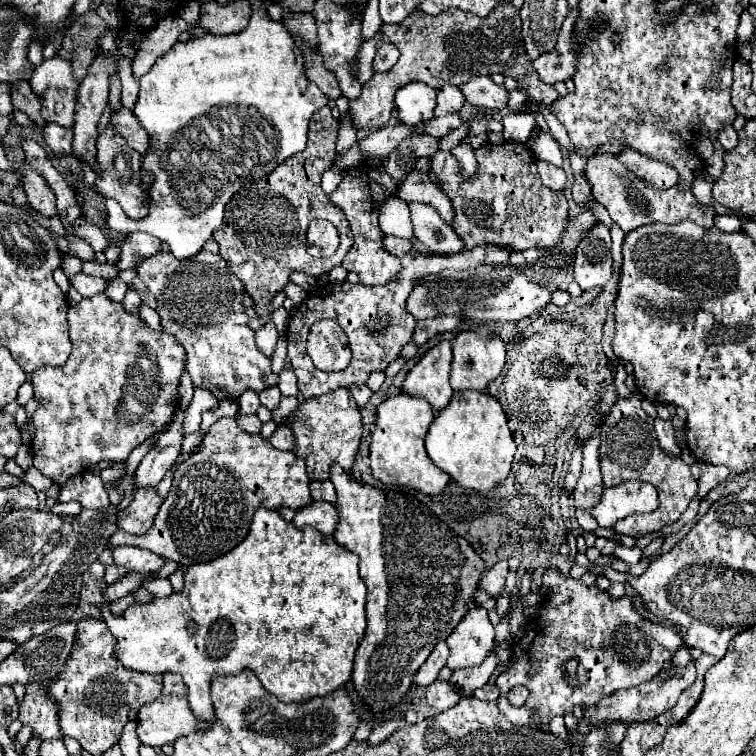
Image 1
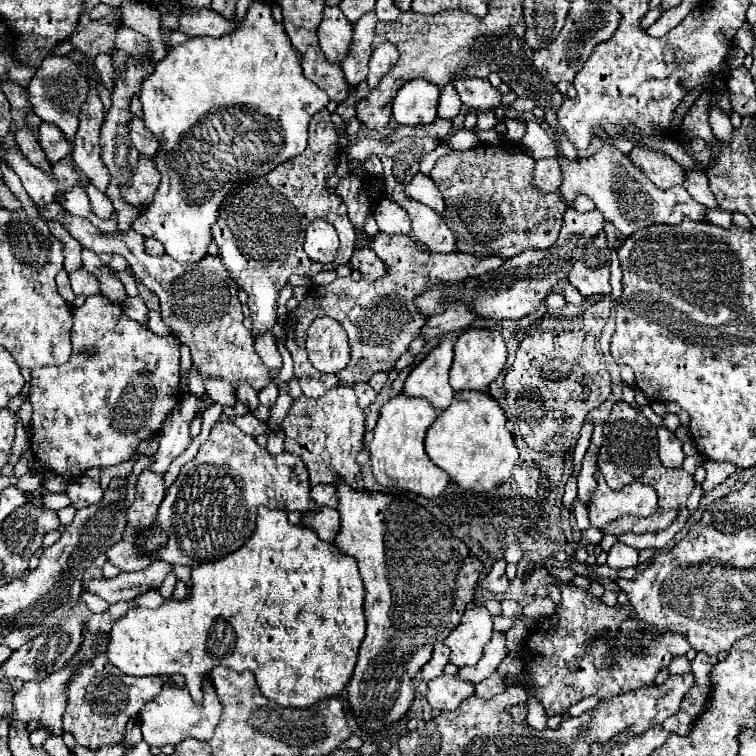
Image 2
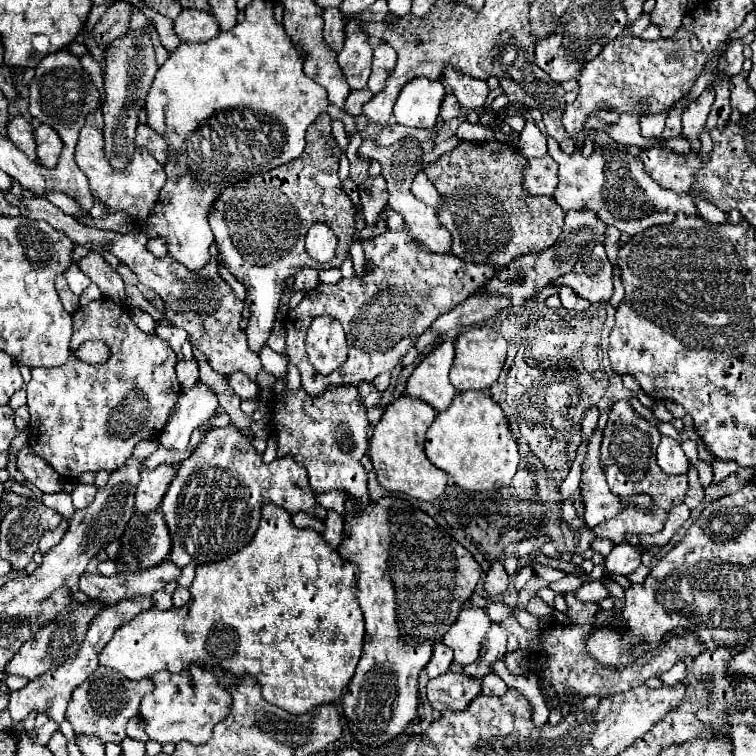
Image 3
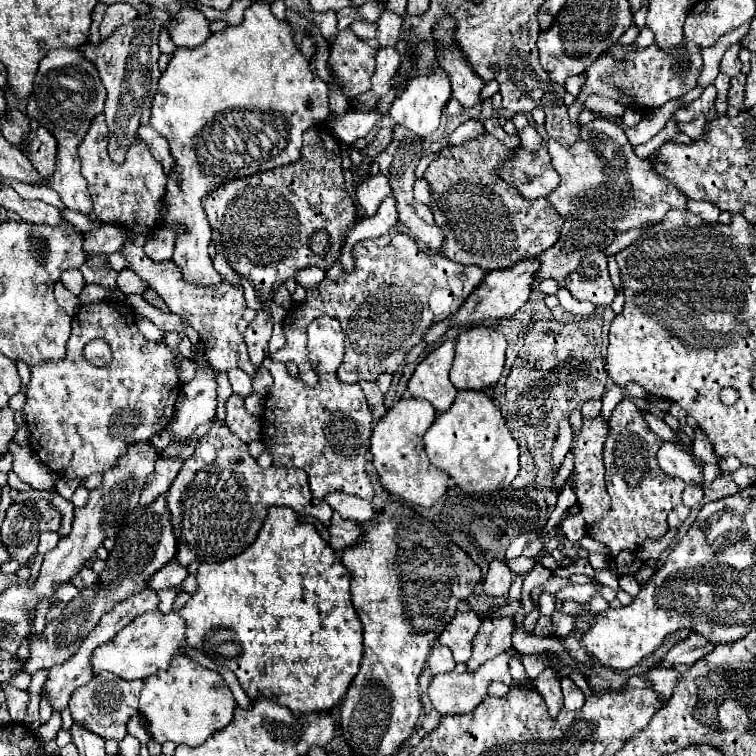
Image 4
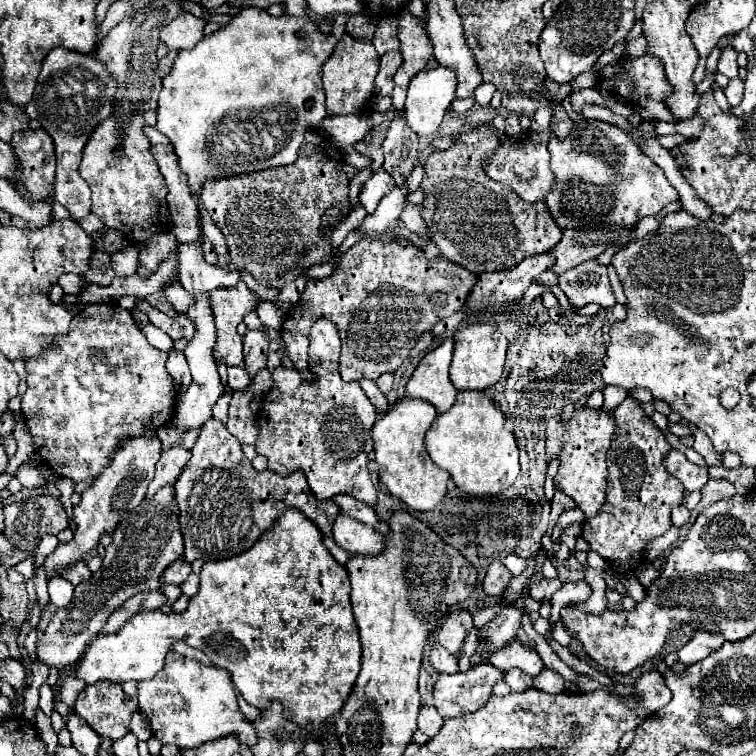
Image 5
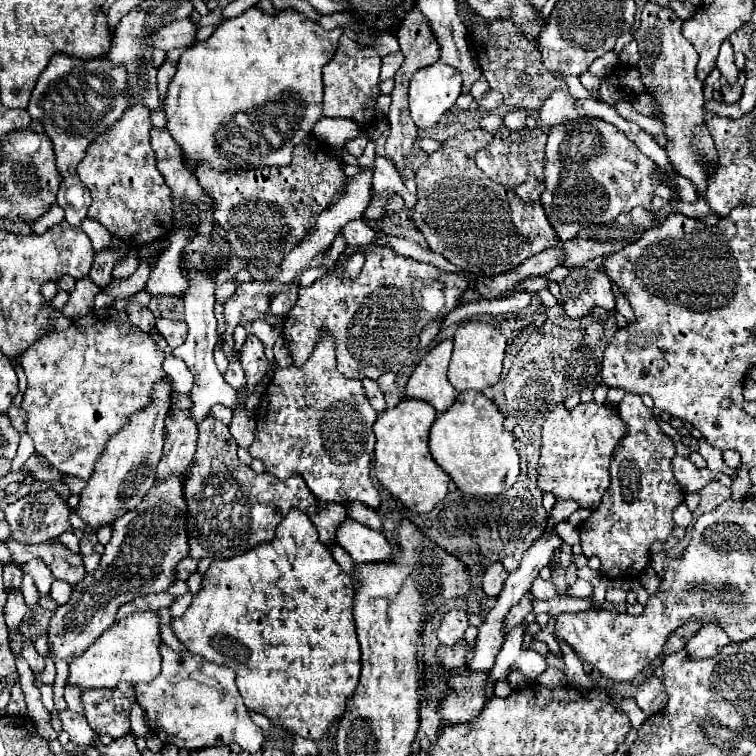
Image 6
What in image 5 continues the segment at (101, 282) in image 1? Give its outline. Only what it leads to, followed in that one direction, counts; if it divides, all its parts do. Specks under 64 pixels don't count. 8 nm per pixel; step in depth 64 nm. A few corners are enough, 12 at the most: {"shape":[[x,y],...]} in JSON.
{"shape":[[60,276],[58,284],[68,294],[80,292],[80,276]]}

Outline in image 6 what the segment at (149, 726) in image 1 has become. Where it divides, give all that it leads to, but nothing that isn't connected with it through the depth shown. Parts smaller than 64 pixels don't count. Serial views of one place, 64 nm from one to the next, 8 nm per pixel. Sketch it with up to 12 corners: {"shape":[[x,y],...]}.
{"shape":[[160,644],[134,684],[148,726],[190,752],[258,752],[234,670]]}

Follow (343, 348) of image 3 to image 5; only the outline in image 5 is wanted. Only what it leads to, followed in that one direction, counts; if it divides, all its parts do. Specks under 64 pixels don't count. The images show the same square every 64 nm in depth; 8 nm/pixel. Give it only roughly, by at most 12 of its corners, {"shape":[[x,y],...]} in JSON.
{"shape":[[310,330],[316,380],[258,410],[256,454],[306,474],[318,500],[376,506],[368,472],[376,410],[338,372],[340,336]]}

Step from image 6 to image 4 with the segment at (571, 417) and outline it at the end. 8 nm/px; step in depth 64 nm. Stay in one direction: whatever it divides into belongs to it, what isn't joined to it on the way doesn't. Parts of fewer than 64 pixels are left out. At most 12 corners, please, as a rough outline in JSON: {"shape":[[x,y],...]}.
{"shape":[[582,418],[572,490],[586,524],[610,511],[602,446],[608,420]]}

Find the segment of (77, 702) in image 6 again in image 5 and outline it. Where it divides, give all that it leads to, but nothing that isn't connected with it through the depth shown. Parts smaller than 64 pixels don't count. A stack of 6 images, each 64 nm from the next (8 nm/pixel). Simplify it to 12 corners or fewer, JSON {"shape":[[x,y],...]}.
{"shape":[[74,666],[64,678],[60,700],[74,702],[86,686],[72,674]]}

